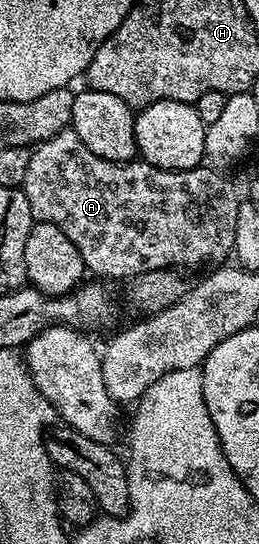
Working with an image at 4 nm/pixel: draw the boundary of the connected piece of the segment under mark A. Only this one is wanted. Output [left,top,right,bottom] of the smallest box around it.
[22,128,242,280]

